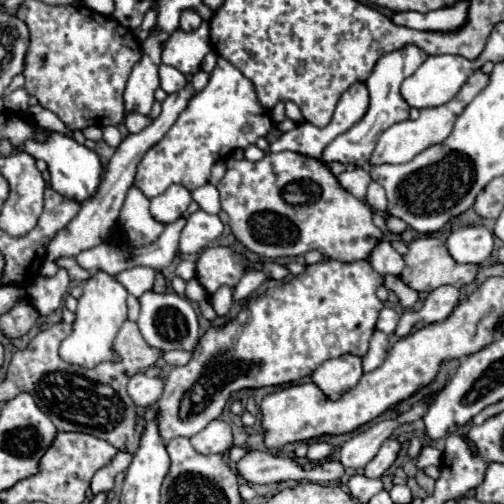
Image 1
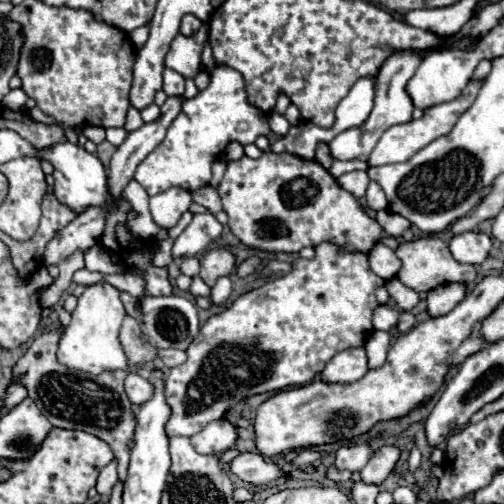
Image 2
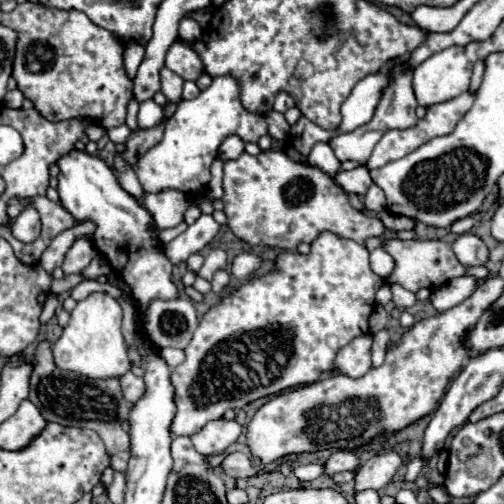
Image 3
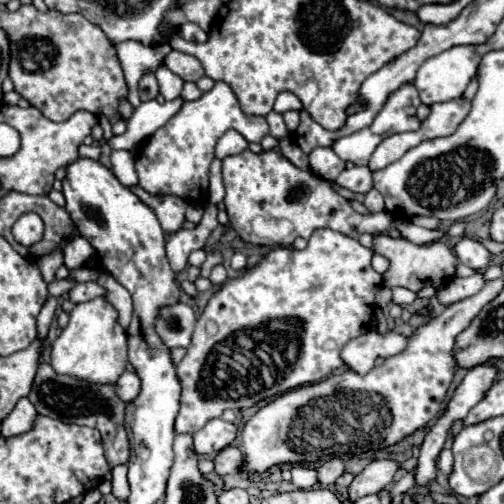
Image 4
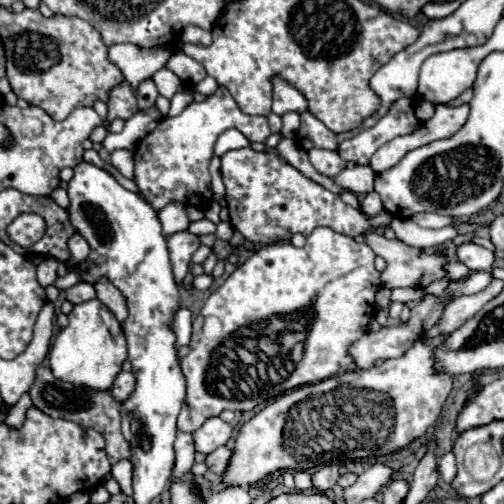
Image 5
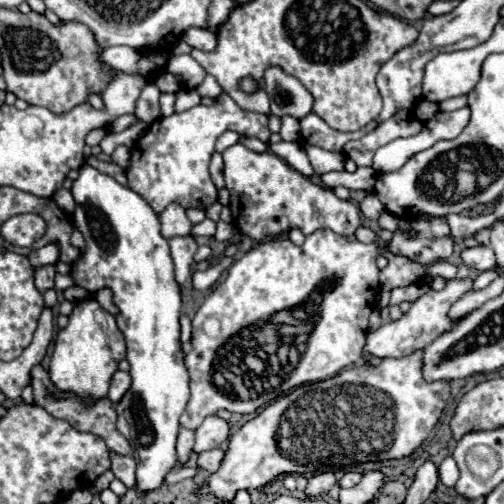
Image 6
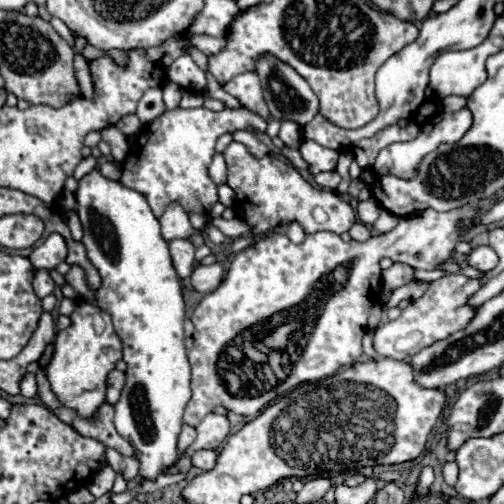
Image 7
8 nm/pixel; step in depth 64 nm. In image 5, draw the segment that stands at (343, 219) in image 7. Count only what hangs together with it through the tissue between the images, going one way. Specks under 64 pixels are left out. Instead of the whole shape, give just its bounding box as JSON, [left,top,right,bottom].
[222,146,392,244]

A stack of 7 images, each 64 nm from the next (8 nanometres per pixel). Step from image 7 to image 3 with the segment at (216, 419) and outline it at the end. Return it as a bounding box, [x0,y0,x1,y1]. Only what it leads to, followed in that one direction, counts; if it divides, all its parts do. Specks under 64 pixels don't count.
[192,418,242,456]

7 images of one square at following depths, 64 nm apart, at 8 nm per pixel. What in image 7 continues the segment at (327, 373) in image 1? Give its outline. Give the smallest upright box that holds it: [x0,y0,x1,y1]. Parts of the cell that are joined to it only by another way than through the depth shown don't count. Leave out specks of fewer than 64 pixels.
[374,274,482,362]

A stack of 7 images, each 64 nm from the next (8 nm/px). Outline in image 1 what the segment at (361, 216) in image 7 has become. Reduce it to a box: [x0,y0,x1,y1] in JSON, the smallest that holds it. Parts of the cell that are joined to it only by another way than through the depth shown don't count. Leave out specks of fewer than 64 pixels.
[366,182,386,212]

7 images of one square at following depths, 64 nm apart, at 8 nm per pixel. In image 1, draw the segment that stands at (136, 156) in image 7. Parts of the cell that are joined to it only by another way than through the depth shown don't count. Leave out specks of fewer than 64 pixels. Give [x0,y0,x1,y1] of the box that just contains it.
[134,58,270,198]

